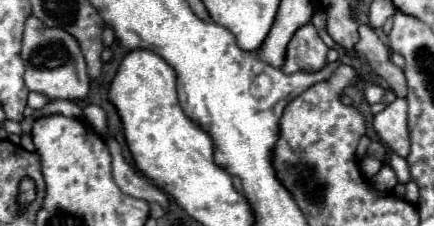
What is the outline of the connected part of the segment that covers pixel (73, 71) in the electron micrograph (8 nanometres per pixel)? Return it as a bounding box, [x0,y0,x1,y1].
[22,16,90,100]

